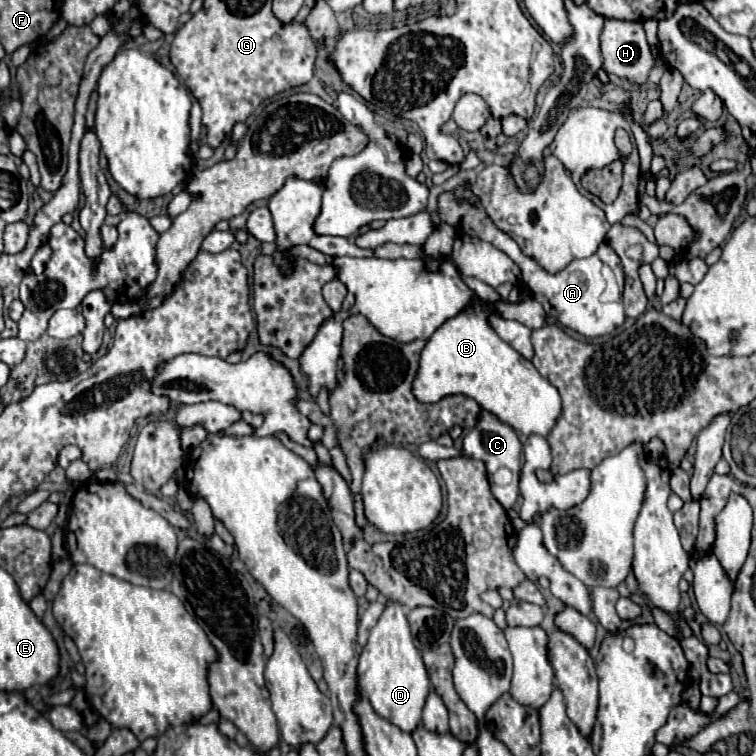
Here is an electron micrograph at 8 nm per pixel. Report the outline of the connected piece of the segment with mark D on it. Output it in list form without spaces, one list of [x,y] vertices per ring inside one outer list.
[[[388,602],[378,624],[370,630],[368,642],[360,654],[358,686],[378,716],[400,726],[404,732],[412,732],[418,726],[430,692],[430,680],[422,656],[414,648],[404,608],[398,602]]]

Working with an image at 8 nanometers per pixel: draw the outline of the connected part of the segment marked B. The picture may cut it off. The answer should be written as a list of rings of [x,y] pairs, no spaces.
[[[472,306],[440,326],[422,350],[420,370],[414,380],[414,396],[420,402],[438,402],[448,394],[474,398],[484,410],[496,414],[516,432],[546,436],[562,410],[562,398],[530,360],[506,344],[488,324],[488,310]]]

